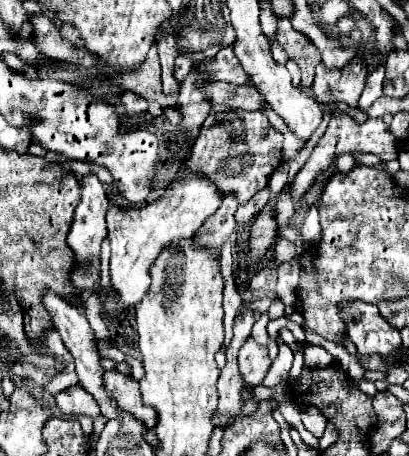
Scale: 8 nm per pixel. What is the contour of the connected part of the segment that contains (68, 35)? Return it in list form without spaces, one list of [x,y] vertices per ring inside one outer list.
[[[63,23],[63,25],[61,25],[61,35],[63,35],[67,41],[75,43],[77,47],[83,47],[83,39],[79,39],[79,31],[75,31],[75,27],[71,27],[71,23]]]

